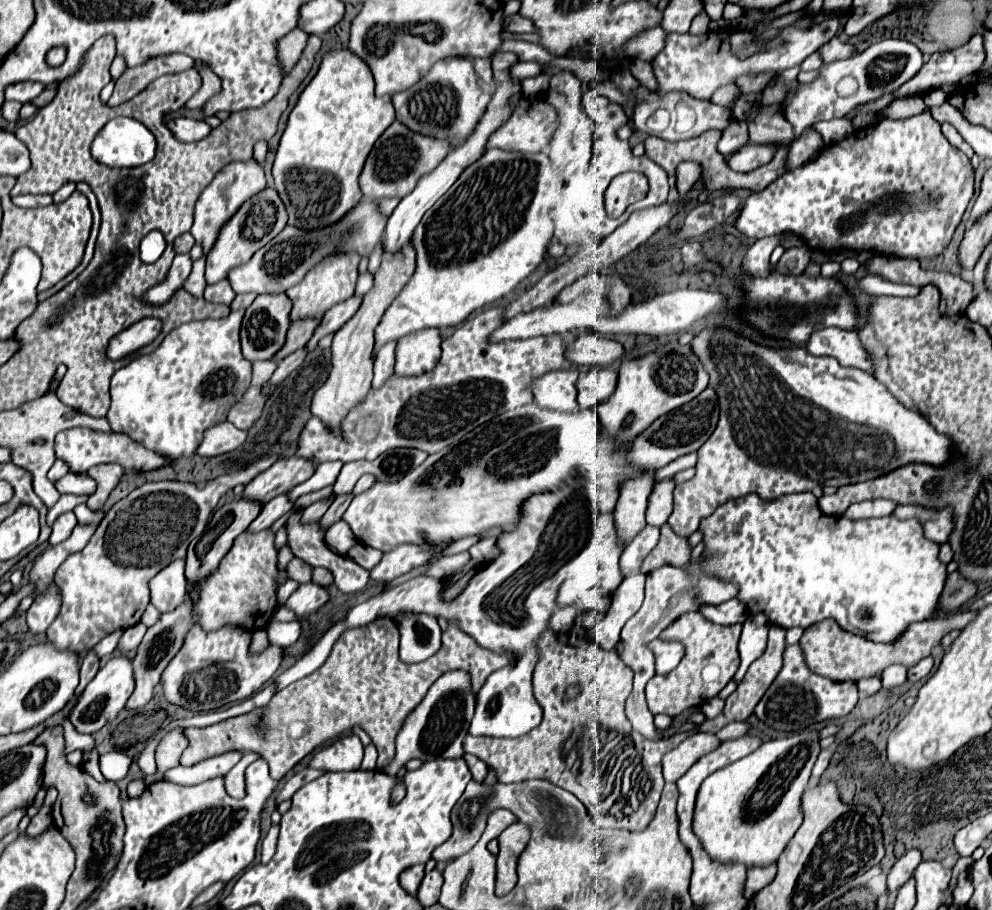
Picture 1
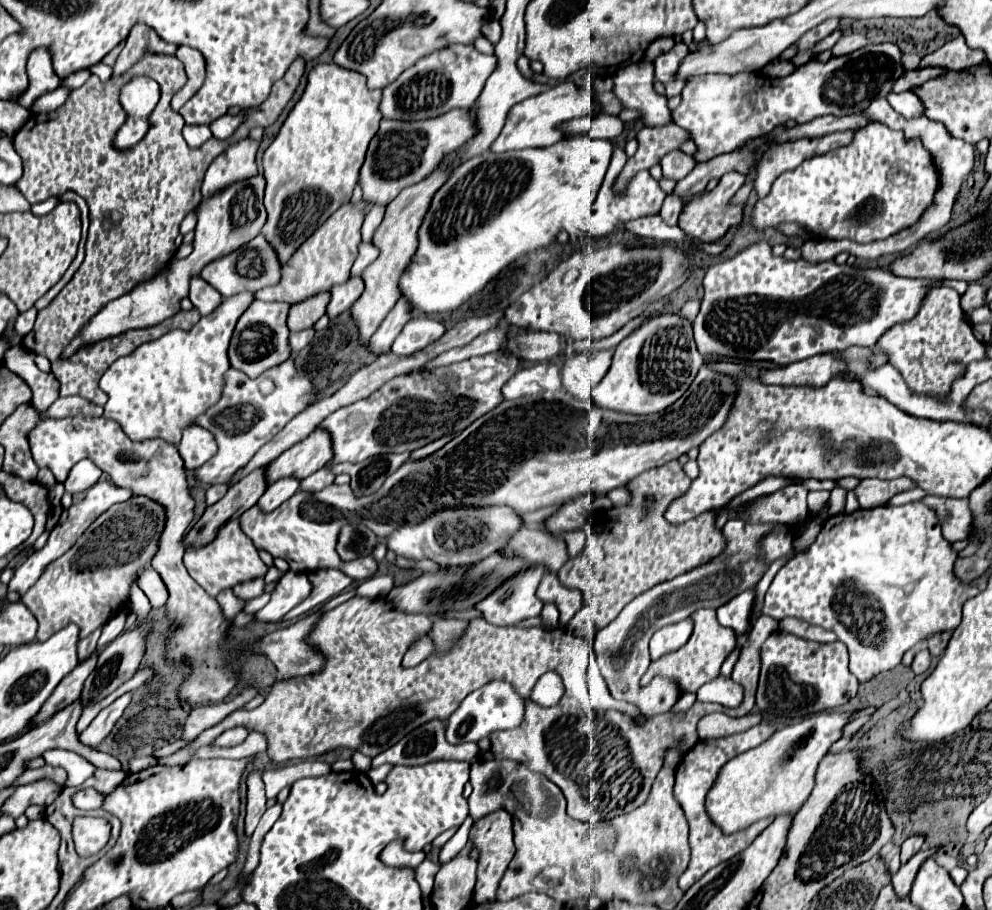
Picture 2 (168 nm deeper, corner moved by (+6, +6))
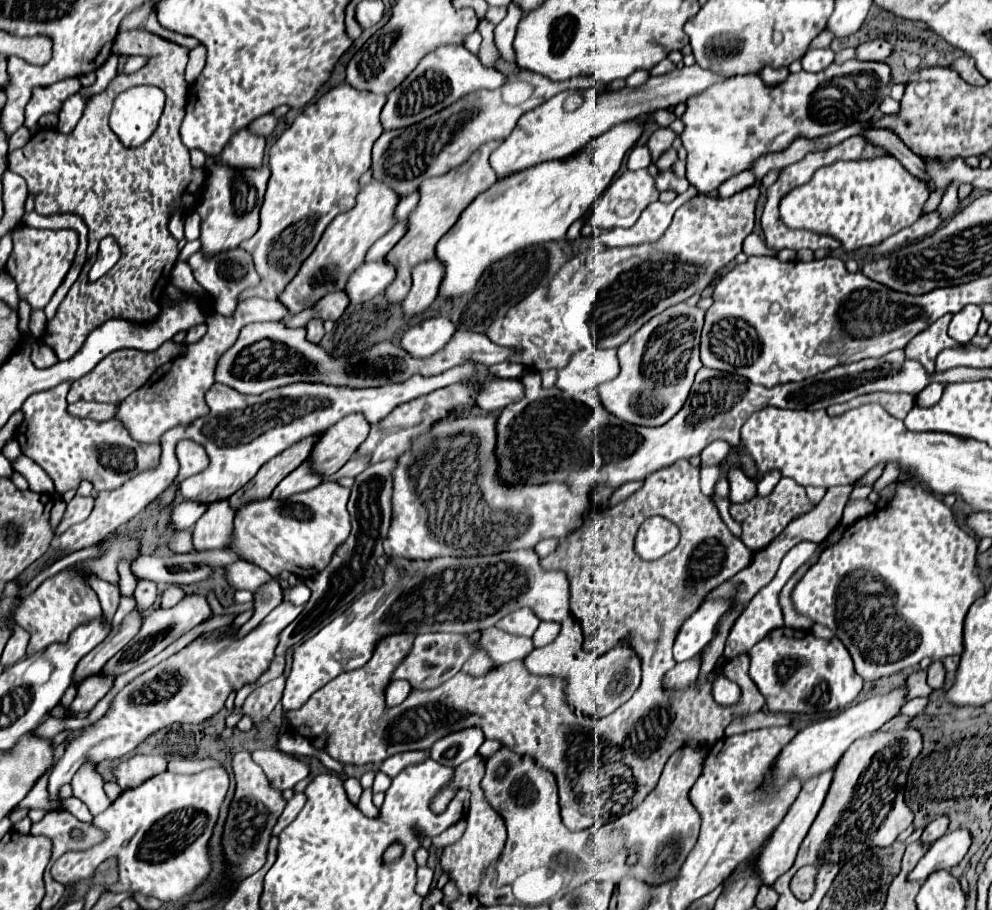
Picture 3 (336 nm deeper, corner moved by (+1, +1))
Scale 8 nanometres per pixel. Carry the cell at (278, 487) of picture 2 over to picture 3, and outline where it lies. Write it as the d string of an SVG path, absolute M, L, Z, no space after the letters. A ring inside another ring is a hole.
M305 461L305 463L301 463L295 471L291 471L277 487L275 487L275 491L273 491L273 499L287 499L287 497L291 497L291 495L295 495L295 493L303 493L303 491L309 491L309 489L313 489L313 487L317 487L321 481L323 481L323 477L321 475L313 475L315 471L311 469L311 465Z

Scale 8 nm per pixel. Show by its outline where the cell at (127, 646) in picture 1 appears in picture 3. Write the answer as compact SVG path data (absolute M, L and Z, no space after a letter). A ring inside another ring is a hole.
M144 580L137 584L133 592L137 601L135 609L146 611L151 608L158 597L157 585L153 581Z

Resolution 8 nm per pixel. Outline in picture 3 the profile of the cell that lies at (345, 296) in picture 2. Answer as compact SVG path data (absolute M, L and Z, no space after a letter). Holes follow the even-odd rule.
M379 259L373 263L363 263L349 277L345 291L351 297L351 303L359 305L359 303L365 303L365 301L373 299L375 295L383 293L391 285L395 275L397 275L397 269L391 263L387 263L385 259Z

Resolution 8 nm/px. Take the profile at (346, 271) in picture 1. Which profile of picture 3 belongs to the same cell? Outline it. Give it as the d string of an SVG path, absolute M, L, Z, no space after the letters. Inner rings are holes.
M371 179L359 191L357 205L351 211L337 215L329 223L329 227L323 233L313 255L309 255L309 259L301 265L297 277L289 283L289 287L285 287L279 301L285 303L285 307L289 309L291 315L313 307L313 303L323 299L327 293L345 289L349 275L365 261L369 247L377 239L381 239L389 229L393 229L393 225L397 223L397 219L395 219L397 203L399 203L399 195L389 185L385 185L383 181L377 181L377 179Z

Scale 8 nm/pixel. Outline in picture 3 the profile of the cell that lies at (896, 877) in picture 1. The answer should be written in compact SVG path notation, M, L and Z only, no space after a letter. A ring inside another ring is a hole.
M937 817L935 821L931 821L931 823L925 827L925 831L923 831L923 835L921 835L921 841L927 843L927 845L935 843L941 835L947 833L947 827L949 827L949 819L947 819L947 817Z

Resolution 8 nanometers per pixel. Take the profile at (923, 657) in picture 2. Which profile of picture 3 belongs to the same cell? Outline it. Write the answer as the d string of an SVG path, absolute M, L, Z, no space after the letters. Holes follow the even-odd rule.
M933 661L933 665L929 667L929 677L927 677L927 683L931 689L943 689L943 683L945 683L945 667L941 661Z

